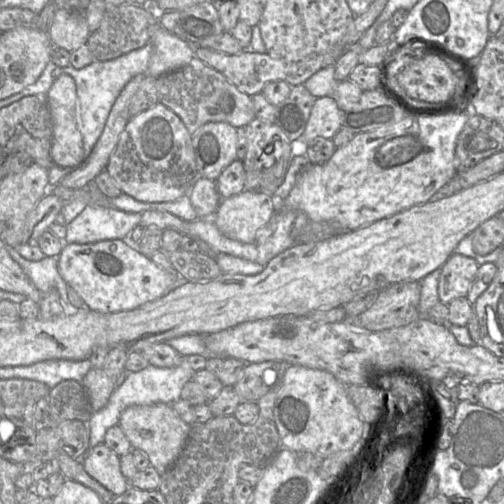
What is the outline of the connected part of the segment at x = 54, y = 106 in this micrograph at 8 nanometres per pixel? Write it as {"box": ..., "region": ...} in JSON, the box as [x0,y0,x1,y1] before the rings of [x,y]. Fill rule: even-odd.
{"box":[46,76,85,167],"region":[[[59,76],[47,92],[46,99],[52,118],[52,161],[60,167],[78,167],[85,155],[78,127],[78,97],[73,78]]]}

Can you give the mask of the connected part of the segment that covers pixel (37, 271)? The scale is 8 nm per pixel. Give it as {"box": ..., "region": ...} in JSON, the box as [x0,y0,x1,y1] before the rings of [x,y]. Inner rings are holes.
{"box":[9,248,69,304],"region":[[[9,248],[9,252],[38,290],[46,293],[56,289],[61,302],[67,304],[69,285],[59,272],[56,257],[45,256],[39,261],[30,261],[20,256],[17,250]]]}

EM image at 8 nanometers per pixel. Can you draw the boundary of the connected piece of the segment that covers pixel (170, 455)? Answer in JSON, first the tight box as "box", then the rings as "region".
{"box":[119,403,191,473],"region":[[[154,403],[151,405],[133,405],[126,408],[119,420],[119,426],[130,441],[133,449],[144,451],[159,473],[164,473],[179,457],[191,425],[180,418],[168,403]]]}

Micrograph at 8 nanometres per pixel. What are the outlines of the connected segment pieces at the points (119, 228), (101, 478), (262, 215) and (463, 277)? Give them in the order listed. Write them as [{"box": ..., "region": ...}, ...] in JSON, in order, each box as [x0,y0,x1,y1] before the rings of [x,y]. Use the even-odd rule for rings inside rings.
[{"box":[64,204,141,244],"region":[[[87,204],[67,225],[64,244],[89,244],[102,240],[124,239],[140,223],[141,213],[129,213],[100,204]]]},{"box":[82,443,129,497],"region":[[[101,443],[91,451],[85,452],[82,464],[85,471],[115,497],[123,494],[129,487],[129,480],[122,474],[120,456]]]},{"box":[214,190,276,243],"region":[[[244,190],[222,199],[214,213],[214,224],[226,237],[242,243],[253,243],[260,229],[276,213],[273,195]]]},{"box":[438,253,479,305],"region":[[[453,253],[441,267],[438,283],[440,302],[448,305],[457,298],[466,298],[479,267],[474,258]]]}]

